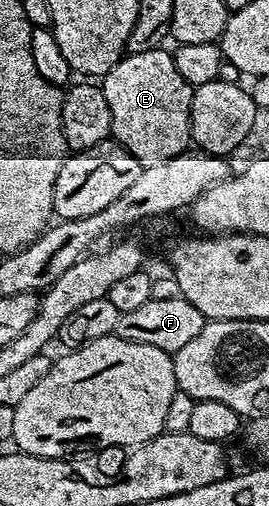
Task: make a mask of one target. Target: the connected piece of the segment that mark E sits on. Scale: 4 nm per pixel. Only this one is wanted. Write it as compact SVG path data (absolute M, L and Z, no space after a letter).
M159 47L140 51L139 53L126 53L108 71L100 81L104 91L104 99L108 99L108 111L112 111L112 127L110 128L113 140L121 148L127 149L131 155L141 161L143 166L164 163L176 155L187 152L190 140L190 108L192 107L191 85L176 71L174 54L169 48Z

